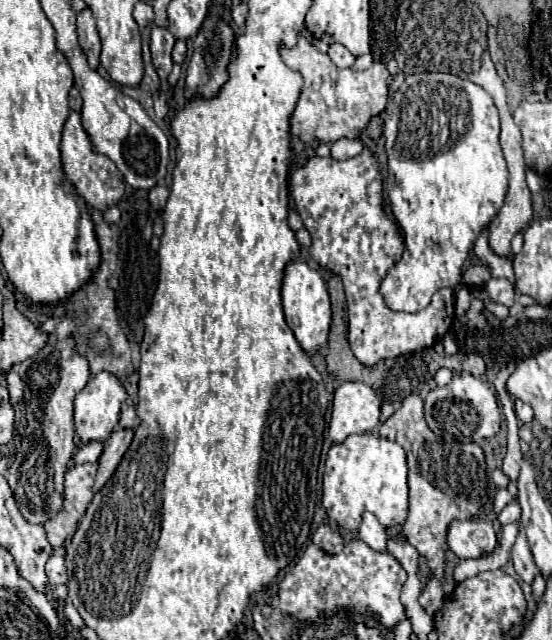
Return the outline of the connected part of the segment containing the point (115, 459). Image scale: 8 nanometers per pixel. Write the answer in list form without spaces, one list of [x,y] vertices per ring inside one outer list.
[[[117,426],[117,430],[113,430],[113,434],[105,440],[105,450],[99,458],[99,472],[97,472],[95,486],[93,486],[95,492],[101,490],[101,486],[105,486],[105,482],[113,476],[123,454],[127,452],[131,440],[133,440],[133,430],[127,430],[121,426]]]

